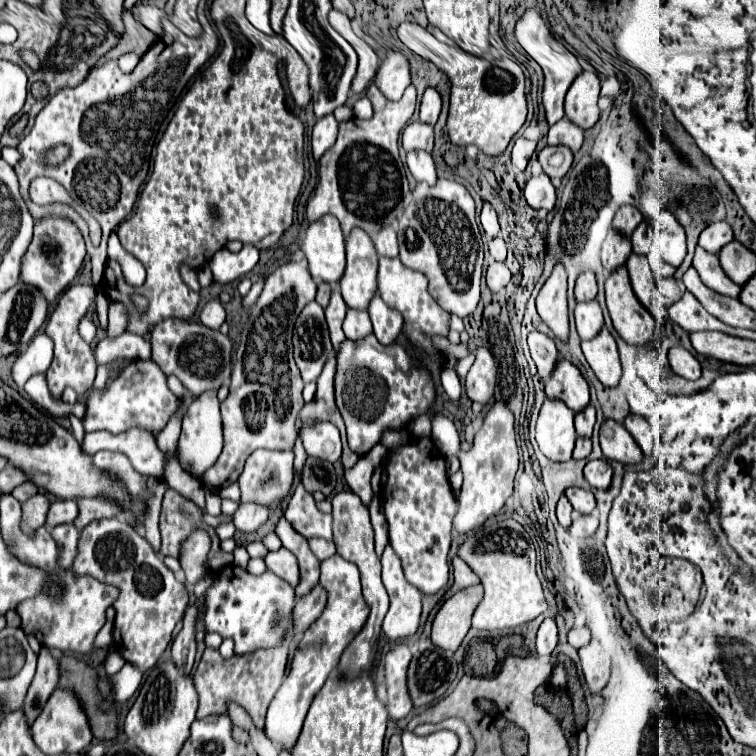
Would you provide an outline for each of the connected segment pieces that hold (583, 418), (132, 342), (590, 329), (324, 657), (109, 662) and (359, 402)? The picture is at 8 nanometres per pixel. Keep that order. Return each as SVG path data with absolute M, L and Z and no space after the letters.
M588 404L588 408L584 408L584 412L576 412L574 422L576 422L576 432L580 436L592 436L592 428L594 428L594 422L596 422L594 406Z
M124 332L116 338L104 338L98 342L94 350L94 358L98 364L112 362L116 358L126 358L126 360L148 360L150 358L150 342L144 340L142 336L136 336L132 332Z
M590 300L590 302L584 302L584 304L576 304L576 310L574 310L574 316L576 316L576 328L578 328L578 334L582 340L590 340L594 338L600 328L604 326L604 318L602 318L602 308L598 304L598 300Z
M332 556L322 562L322 576L320 584L328 592L328 604L322 616L304 632L304 638L298 644L298 650L292 658L290 672L280 686L278 694L274 696L268 716L266 716L266 736L278 746L278 748L292 748L300 736L300 728L304 724L304 716L308 714L308 708L314 700L314 696L324 686L328 674L336 668L342 650L350 644L350 640L362 630L364 622L368 620L370 608L364 602L362 588L360 588L360 572L356 564L342 560L342 556Z
M112 652L104 658L104 670L106 674L116 674L124 666L124 658L118 652Z
M376 336L360 342L346 340L338 354L336 404L346 422L350 450L364 456L378 442L386 428L402 428L408 420L426 414L434 402L434 384L426 368L406 352L404 346L382 346Z

